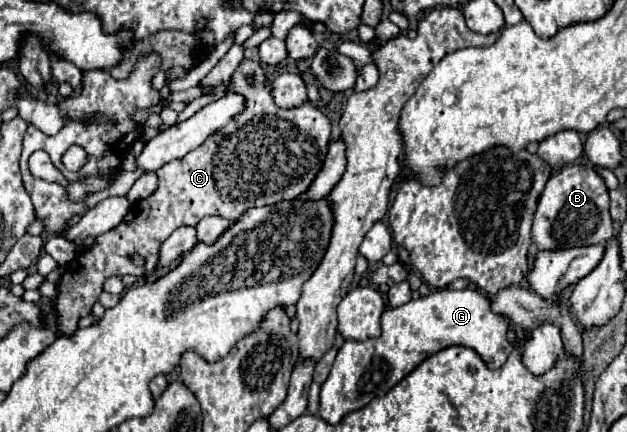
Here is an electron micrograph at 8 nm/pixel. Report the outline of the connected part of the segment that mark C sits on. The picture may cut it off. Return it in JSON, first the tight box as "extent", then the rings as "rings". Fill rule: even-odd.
{"extent":[57,60,331,334],"rings":[[[243,60],[235,70],[229,92],[245,96],[245,110],[235,116],[223,130],[209,136],[199,148],[185,154],[181,160],[171,160],[165,168],[157,170],[159,188],[149,198],[135,202],[123,222],[97,236],[91,250],[77,256],[61,276],[57,314],[59,332],[73,334],[77,322],[89,316],[91,306],[103,292],[103,282],[109,276],[149,276],[157,268],[157,256],[161,244],[179,226],[195,226],[203,216],[221,216],[225,220],[237,220],[247,208],[267,206],[281,200],[293,200],[307,192],[315,180],[321,164],[327,156],[331,122],[311,102],[297,108],[277,108],[271,92],[263,86],[265,70],[259,62]],[[267,132],[273,132],[275,140],[267,140]],[[139,252],[147,264],[143,268],[131,262],[131,254]]]}

